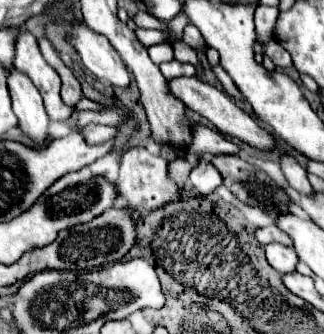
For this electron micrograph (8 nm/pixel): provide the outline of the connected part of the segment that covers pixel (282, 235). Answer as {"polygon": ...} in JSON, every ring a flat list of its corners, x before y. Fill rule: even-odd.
{"polygon":[[276,224,264,226,260,230,256,230,256,238,260,244,270,244,270,242,280,242,284,246,292,246,292,240,286,232,282,232,280,228,276,228]]}

